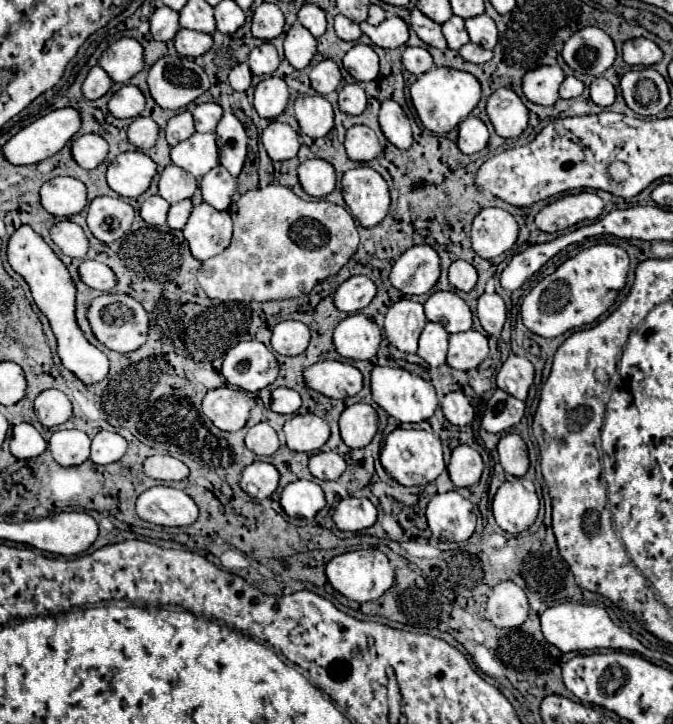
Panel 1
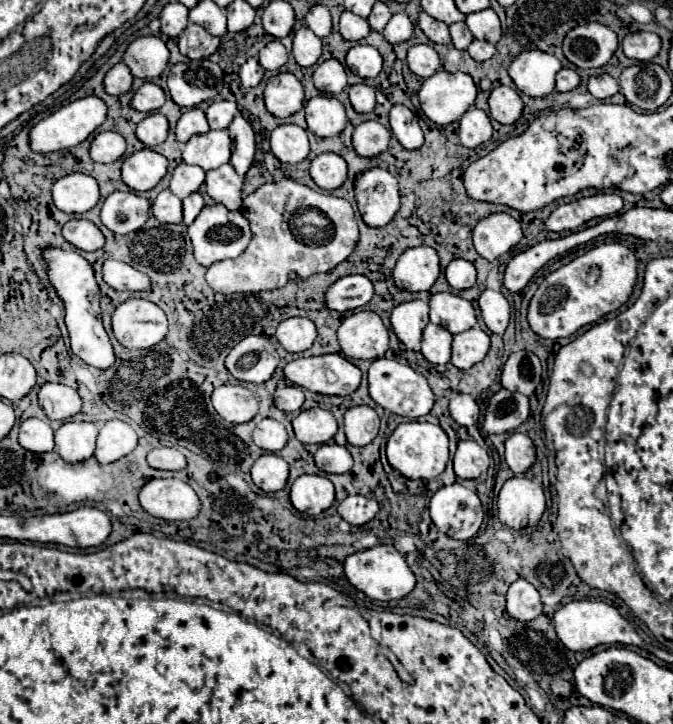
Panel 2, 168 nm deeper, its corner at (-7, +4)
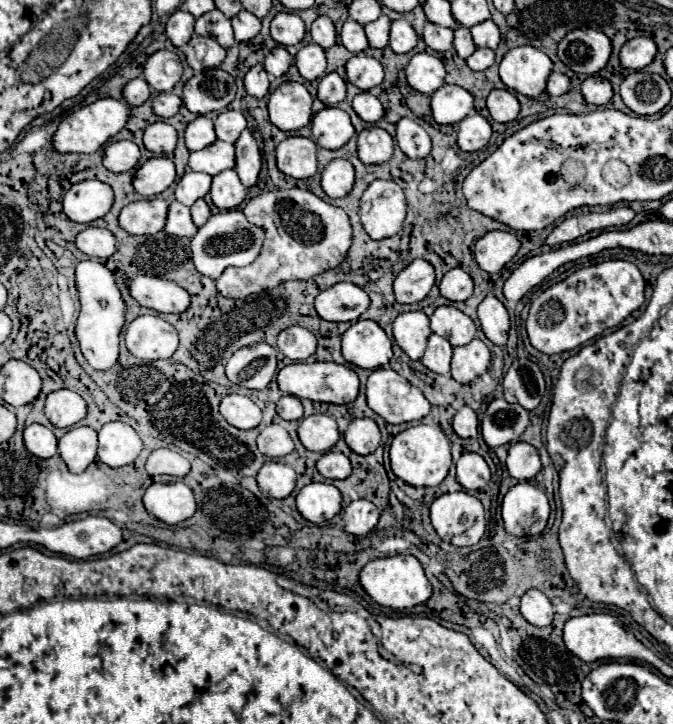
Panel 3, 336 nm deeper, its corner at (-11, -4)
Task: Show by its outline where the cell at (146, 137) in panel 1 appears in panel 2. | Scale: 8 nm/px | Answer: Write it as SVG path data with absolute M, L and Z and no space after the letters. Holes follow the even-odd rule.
M158 112L148 114L148 116L138 124L136 136L138 136L138 140L140 140L142 144L146 144L146 146L150 146L150 148L162 144L162 142L166 140L166 136L168 136L168 120L166 120L166 116L162 116L162 114L158 114Z

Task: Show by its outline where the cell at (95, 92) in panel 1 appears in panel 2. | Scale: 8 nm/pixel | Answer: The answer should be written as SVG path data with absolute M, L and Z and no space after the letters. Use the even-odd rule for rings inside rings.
M116 64L104 78L104 86L108 94L126 94L132 88L132 80L134 76L130 74L130 68L126 64Z

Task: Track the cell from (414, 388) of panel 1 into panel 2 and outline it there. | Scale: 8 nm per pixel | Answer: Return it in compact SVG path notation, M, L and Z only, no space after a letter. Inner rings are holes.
M374 360L370 370L368 370L368 392L370 398L382 406L384 410L398 414L398 416L406 416L406 418L420 418L426 416L432 406L434 406L434 394L428 388L428 382L424 380L424 376L420 376L416 370L412 370L408 364L400 364L396 360Z

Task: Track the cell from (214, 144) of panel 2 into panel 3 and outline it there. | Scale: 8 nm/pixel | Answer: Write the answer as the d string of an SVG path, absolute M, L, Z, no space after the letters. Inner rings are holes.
M216 140L214 144L206 146L204 150L190 152L188 166L194 172L206 172L210 176L216 176L222 170L234 168L234 144Z

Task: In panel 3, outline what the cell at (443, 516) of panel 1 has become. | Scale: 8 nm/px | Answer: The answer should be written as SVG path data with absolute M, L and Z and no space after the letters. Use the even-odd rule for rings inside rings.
M464 490L438 496L430 506L430 518L438 536L454 546L474 546L486 530L482 502Z

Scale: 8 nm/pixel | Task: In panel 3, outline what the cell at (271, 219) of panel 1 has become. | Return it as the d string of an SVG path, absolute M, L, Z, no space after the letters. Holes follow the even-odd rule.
M270 190L252 198L244 210L246 218L264 230L264 246L258 258L244 268L226 268L216 280L216 290L224 298L246 298L250 294L276 288L288 280L310 280L328 268L340 266L352 246L352 226L348 214L314 196L310 190Z

